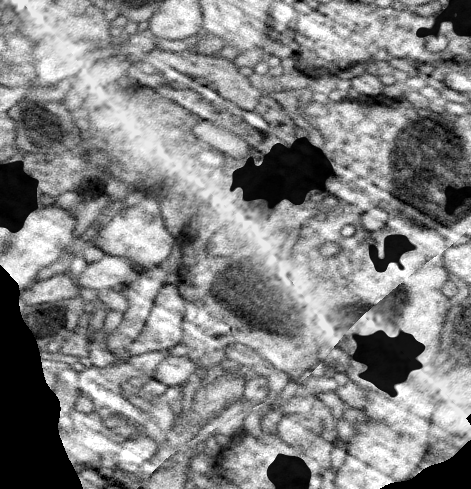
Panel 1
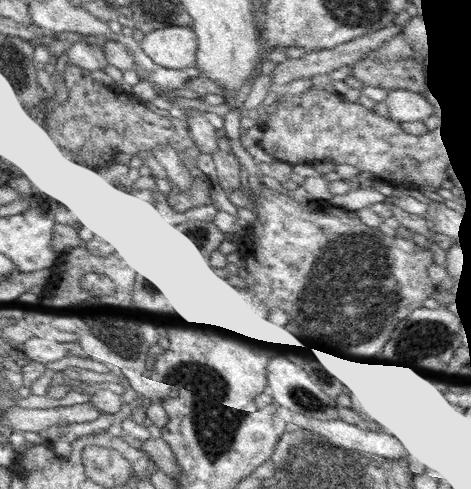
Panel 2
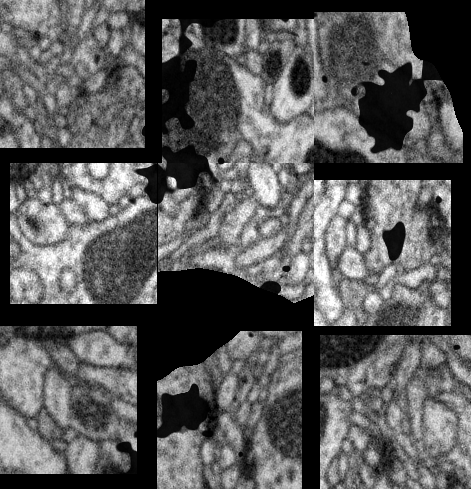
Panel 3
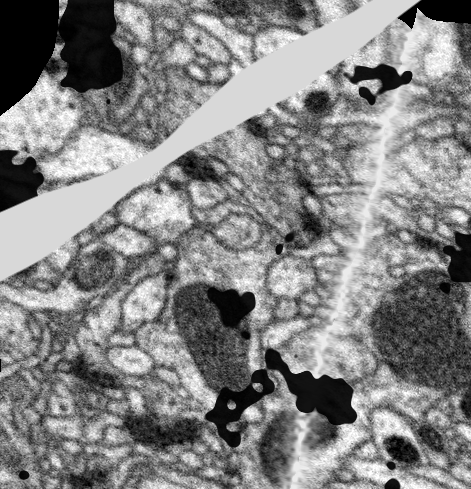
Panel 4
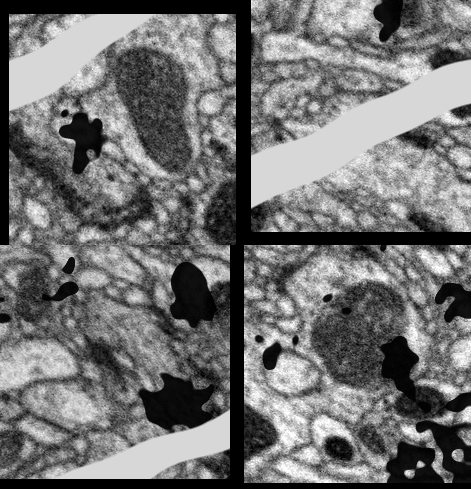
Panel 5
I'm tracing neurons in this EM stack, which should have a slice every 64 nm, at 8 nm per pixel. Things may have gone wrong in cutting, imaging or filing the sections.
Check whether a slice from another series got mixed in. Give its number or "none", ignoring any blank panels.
none

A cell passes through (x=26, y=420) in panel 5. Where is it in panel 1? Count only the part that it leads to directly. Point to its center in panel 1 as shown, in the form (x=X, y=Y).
(x=110, y=273)

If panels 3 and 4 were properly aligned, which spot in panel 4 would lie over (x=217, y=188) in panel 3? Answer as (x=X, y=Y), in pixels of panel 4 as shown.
(x=93, y=386)

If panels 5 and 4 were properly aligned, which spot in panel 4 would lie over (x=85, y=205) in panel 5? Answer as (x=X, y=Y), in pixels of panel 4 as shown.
(x=140, y=426)

